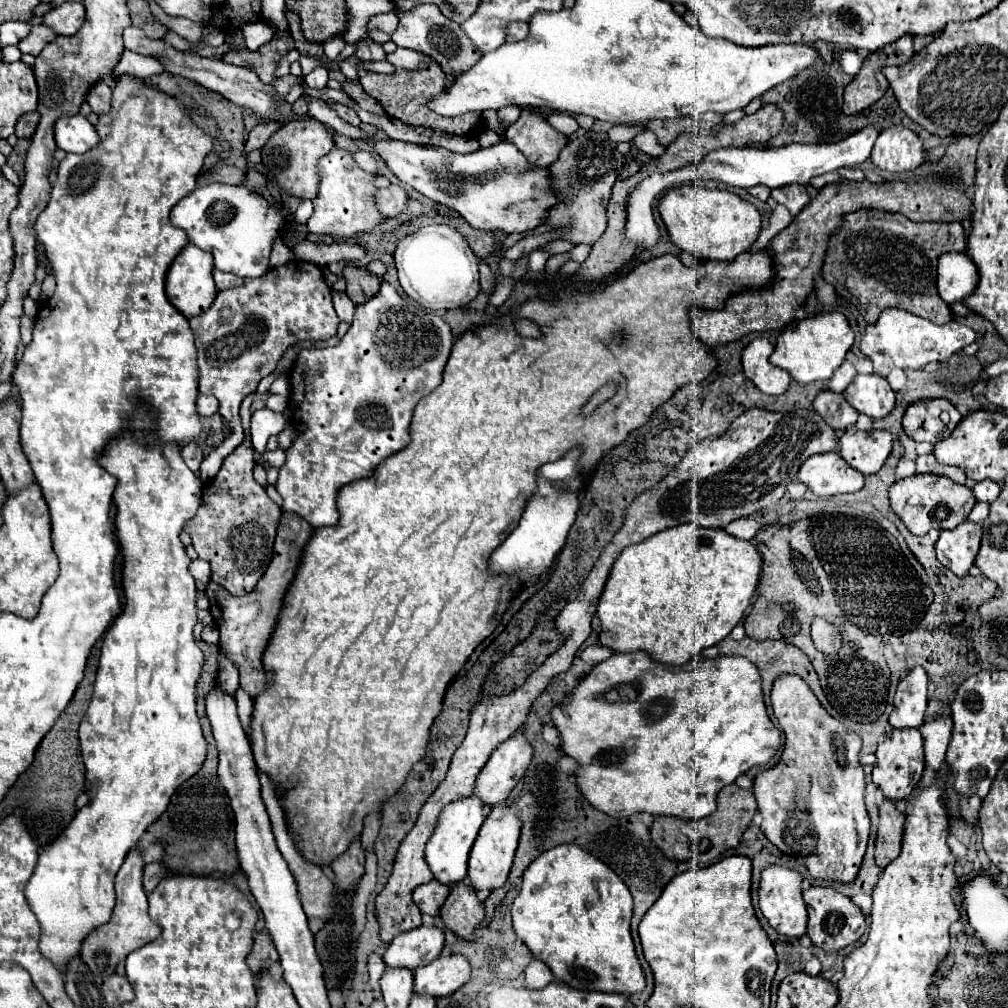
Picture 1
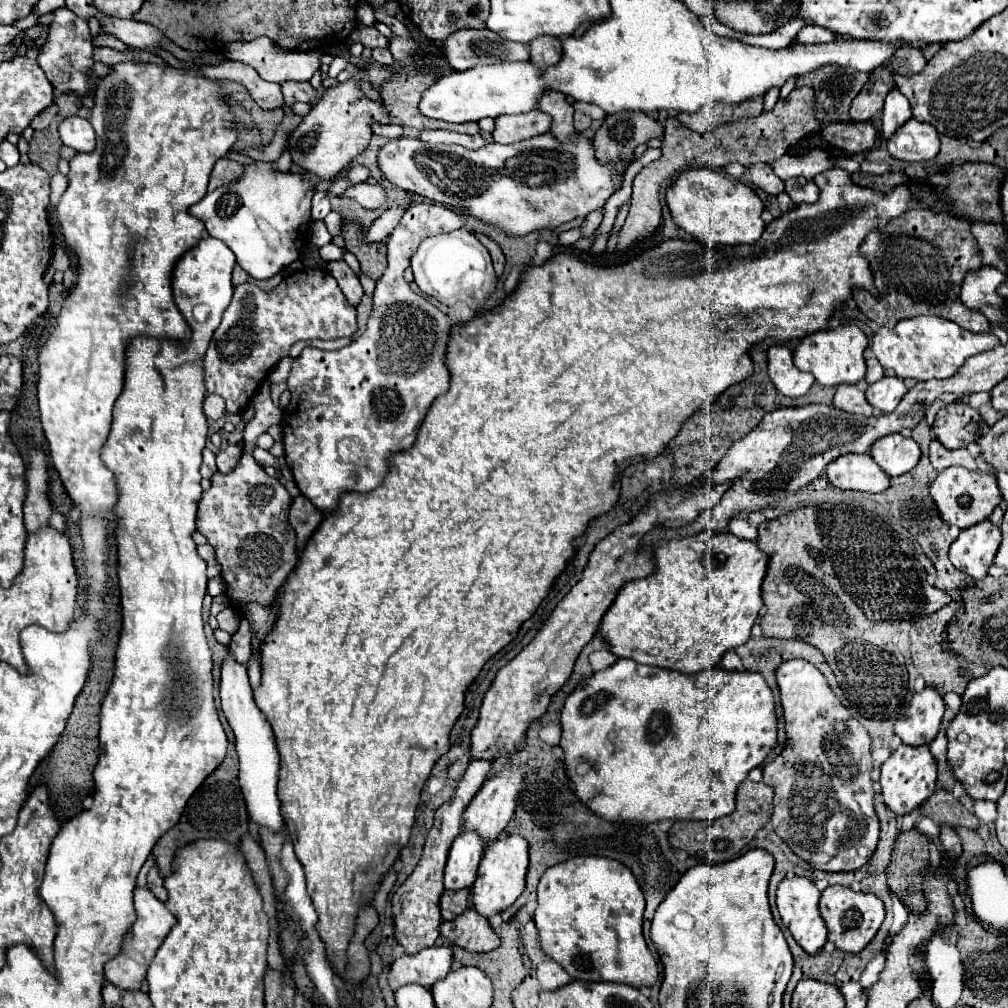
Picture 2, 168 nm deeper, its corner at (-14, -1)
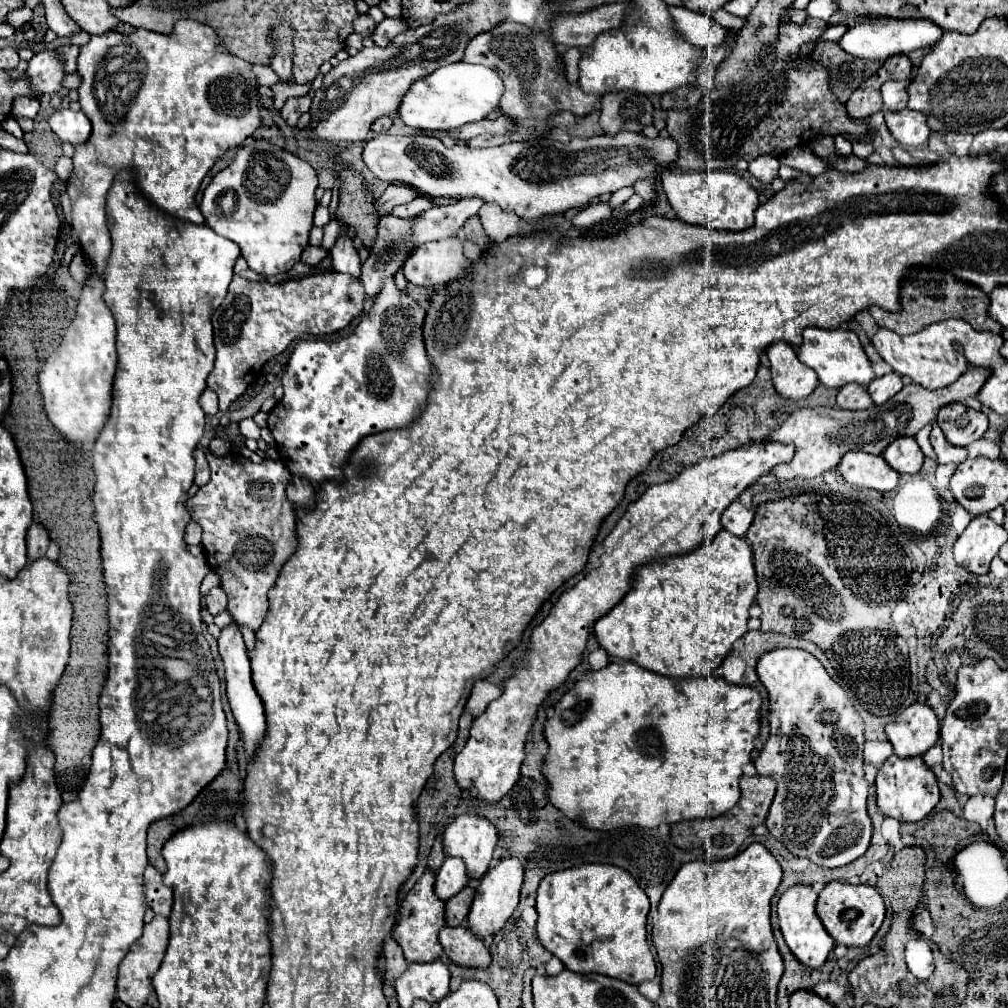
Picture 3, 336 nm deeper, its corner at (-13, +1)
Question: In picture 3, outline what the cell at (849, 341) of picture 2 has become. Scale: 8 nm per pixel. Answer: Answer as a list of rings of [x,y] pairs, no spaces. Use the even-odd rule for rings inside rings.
[[[807,327],[803,331],[803,343],[799,347],[797,357],[799,357],[799,361],[803,365],[811,367],[817,373],[819,383],[825,385],[825,387],[839,389],[839,387],[843,387],[847,383],[869,385],[875,379],[873,365],[867,359],[865,351],[863,351],[863,347],[859,343],[857,333],[853,333],[849,329],[829,331],[829,329],[819,329],[819,327]]]

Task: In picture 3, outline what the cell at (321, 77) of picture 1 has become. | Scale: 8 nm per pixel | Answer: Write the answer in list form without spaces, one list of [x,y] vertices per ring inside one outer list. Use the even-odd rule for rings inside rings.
[[[278,82],[271,87],[274,92],[274,105],[284,105],[287,99],[291,97],[299,97],[307,94],[311,88],[311,83],[298,85],[296,83],[286,84]]]

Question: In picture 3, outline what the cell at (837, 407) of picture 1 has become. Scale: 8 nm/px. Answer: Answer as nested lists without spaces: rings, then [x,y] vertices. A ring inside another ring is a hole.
[[[857,383],[843,385],[837,393],[837,405],[841,409],[869,409],[873,405],[867,389]]]

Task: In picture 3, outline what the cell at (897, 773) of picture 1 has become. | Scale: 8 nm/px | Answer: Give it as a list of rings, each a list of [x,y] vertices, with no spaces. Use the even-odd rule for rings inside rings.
[[[891,755],[879,769],[875,787],[877,787],[877,807],[883,811],[883,815],[895,817],[899,821],[911,821],[911,823],[919,821],[925,815],[929,815],[939,801],[937,779],[933,771],[925,765],[923,757],[909,757],[909,761],[905,761],[903,757]]]

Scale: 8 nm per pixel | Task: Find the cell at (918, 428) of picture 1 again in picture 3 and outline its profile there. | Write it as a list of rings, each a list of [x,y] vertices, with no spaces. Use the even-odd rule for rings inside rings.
[[[949,403],[939,411],[937,425],[951,445],[967,447],[983,437],[989,421],[987,415],[981,411],[969,409],[963,403]]]

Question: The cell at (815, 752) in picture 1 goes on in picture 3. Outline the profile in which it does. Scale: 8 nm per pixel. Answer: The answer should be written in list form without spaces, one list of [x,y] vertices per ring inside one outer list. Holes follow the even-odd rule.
[[[775,649],[757,663],[757,675],[769,693],[769,741],[753,761],[759,775],[777,781],[777,793],[765,819],[771,835],[793,855],[807,857],[821,867],[843,867],[859,859],[871,843],[871,819],[867,815],[867,789],[863,777],[863,721],[847,693],[829,677],[825,667],[807,651]]]

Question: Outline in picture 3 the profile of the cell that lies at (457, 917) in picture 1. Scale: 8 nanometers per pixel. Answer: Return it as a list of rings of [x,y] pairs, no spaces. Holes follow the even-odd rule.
[[[443,927],[439,931],[439,941],[447,957],[459,965],[471,967],[487,967],[491,963],[489,947],[471,933],[469,927]]]

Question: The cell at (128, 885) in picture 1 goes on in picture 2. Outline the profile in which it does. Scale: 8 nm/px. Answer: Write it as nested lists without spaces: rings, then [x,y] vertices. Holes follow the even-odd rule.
[[[136,887],[134,891],[134,907],[136,907],[136,923],[132,927],[132,931],[128,931],[126,939],[124,939],[124,947],[122,947],[122,953],[108,961],[106,967],[104,967],[104,973],[106,973],[106,979],[116,985],[118,989],[122,991],[138,991],[142,981],[146,979],[146,969],[150,967],[158,947],[162,945],[162,941],[166,939],[166,935],[170,933],[170,929],[174,927],[176,923],[176,917],[168,911],[168,907],[158,901],[146,887]]]

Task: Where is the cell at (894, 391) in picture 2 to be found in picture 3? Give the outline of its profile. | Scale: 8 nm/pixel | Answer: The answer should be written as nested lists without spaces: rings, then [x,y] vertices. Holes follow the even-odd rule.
[[[889,373],[889,375],[883,375],[883,377],[873,379],[867,385],[867,391],[869,391],[873,403],[875,405],[881,405],[881,403],[887,403],[901,387],[903,387],[901,377],[897,373]]]

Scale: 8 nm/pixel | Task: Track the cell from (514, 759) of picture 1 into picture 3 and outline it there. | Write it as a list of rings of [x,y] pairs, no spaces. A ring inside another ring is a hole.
[[[469,809],[447,825],[443,847],[445,855],[455,855],[465,861],[471,879],[479,879],[491,865],[497,839],[497,827],[485,815]]]

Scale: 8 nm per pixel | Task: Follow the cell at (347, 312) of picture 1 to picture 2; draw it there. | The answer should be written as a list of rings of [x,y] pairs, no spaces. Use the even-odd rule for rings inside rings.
[[[344,259],[340,261],[330,261],[328,263],[328,271],[332,273],[332,277],[338,281],[342,293],[346,295],[346,299],[352,303],[352,305],[358,305],[362,295],[364,295],[364,289],[358,281],[358,275],[346,265]]]

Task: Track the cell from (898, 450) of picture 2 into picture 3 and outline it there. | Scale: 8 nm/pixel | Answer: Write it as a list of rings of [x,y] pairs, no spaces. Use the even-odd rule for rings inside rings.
[[[897,437],[897,441],[885,449],[883,459],[897,473],[917,473],[923,465],[923,453],[913,437]]]

